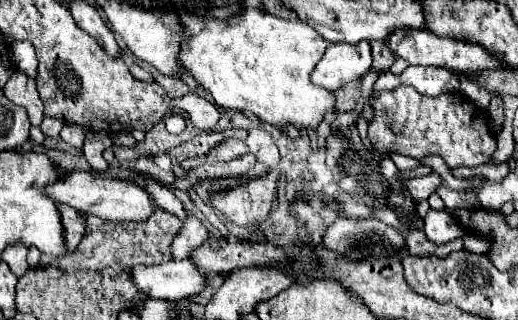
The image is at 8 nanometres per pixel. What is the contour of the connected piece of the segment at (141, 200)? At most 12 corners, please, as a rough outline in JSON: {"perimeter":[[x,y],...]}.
{"perimeter":[[70,172],[46,186],[82,216],[144,222],[156,210],[134,180]]}

